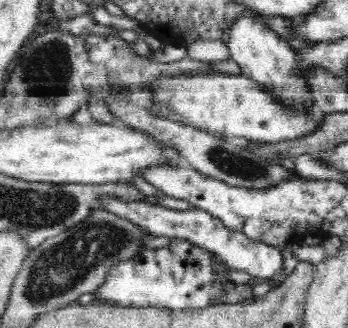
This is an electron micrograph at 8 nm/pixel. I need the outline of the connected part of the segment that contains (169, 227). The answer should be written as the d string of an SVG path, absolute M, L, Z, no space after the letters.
M104 196L100 201L102 201L103 210L133 222L152 236L167 236L172 239L188 240L196 246L215 253L229 268L248 272L253 280L255 278L257 280L272 279L284 270L284 256L281 248L250 240L245 234L226 228L221 220L214 218L205 210L194 207L180 211L160 207L156 202L153 204L146 200L144 202L124 202L113 198L113 196Z

